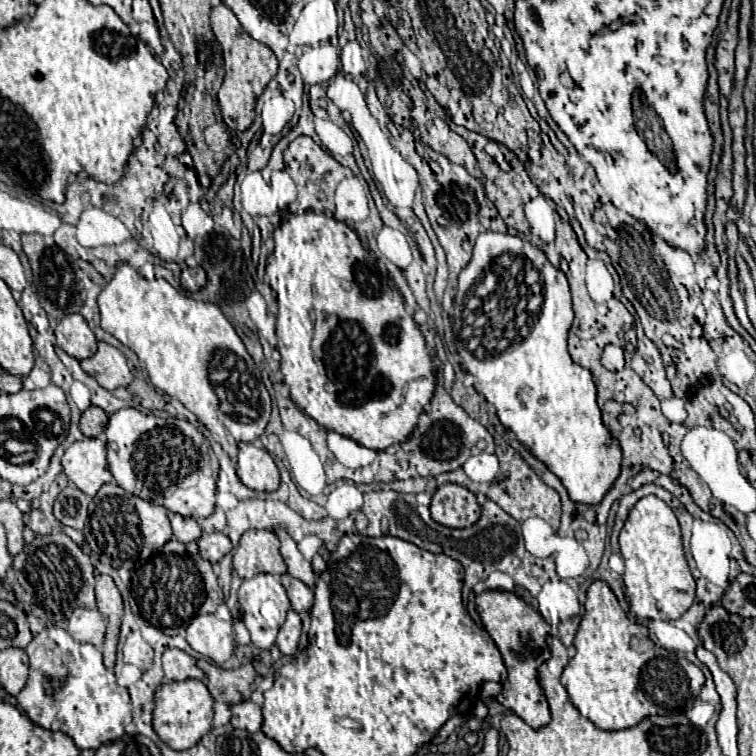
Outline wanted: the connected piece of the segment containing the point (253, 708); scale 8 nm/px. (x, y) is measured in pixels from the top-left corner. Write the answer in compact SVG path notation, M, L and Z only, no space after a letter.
M240 702L236 706L230 708L232 710L232 718L230 724L234 728L240 730L248 730L248 732L258 732L262 726L262 718L260 718L260 706L254 702Z

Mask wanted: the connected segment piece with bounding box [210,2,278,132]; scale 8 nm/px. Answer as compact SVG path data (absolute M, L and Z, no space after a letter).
M216 2L212 6L210 26L212 26L212 32L214 32L216 40L220 42L222 50L224 50L226 76L224 76L222 88L218 92L218 104L220 104L220 110L222 110L222 118L224 118L224 124L230 130L242 132L254 122L256 98L264 92L266 84L276 76L278 60L276 60L274 52L268 46L256 42L254 38L250 38L244 32L244 28L240 26L240 22L232 14L232 10L228 6L224 6L222 2Z

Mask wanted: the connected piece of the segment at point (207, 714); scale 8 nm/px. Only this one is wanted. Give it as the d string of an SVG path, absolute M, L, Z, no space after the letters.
M200 680L162 684L156 688L156 694L154 694L154 712L152 712L154 732L172 750L188 750L196 746L204 734L210 732L212 714L214 714L212 704L214 704L214 698L210 696L208 688Z

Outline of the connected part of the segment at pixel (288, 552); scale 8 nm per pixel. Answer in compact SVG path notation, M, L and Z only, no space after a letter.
M280 524L280 526L274 526L274 532L280 540L280 554L288 566L288 574L302 580L304 584L308 584L310 588L314 586L314 572L312 572L312 566L310 562L298 552L296 548L296 542L288 536L286 528Z

